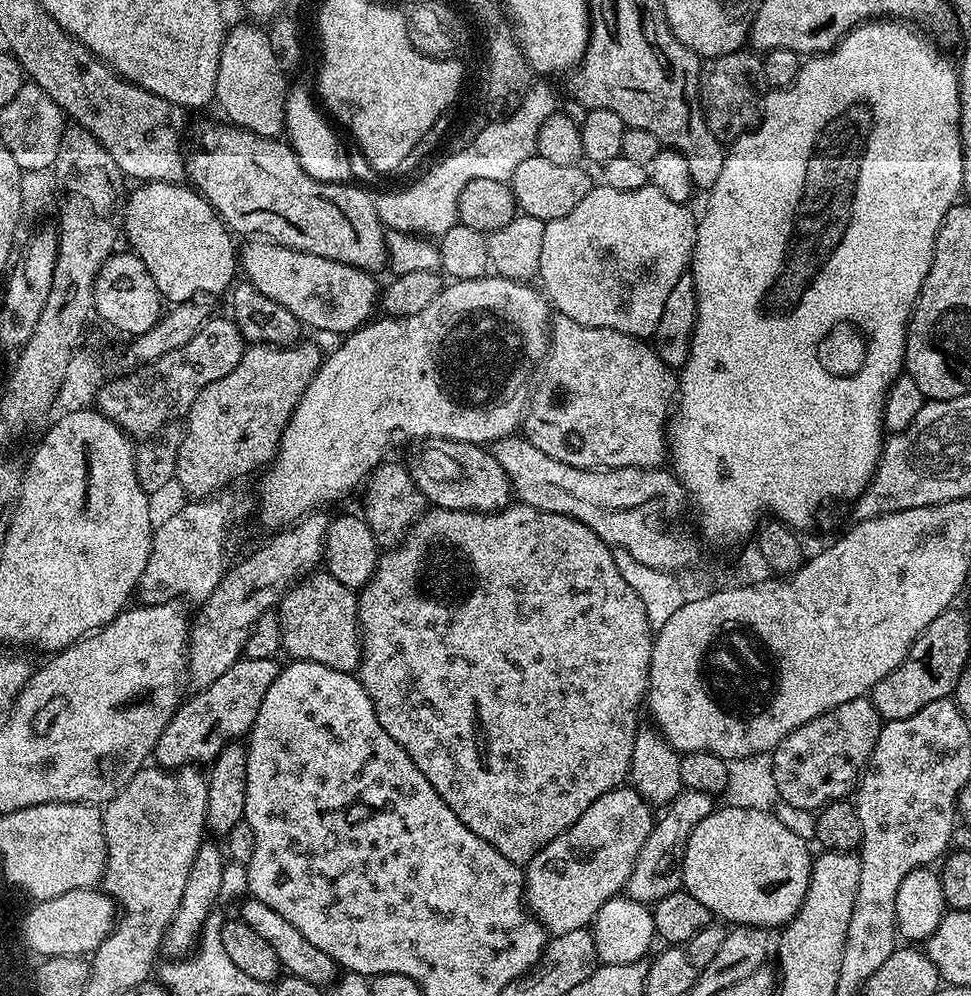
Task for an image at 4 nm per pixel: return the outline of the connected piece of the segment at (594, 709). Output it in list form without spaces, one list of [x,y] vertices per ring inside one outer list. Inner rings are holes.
[[[513,502],[498,512],[463,512],[462,510],[432,506],[417,516],[405,539],[381,555],[379,562],[376,563],[375,574],[358,592],[356,606],[360,619],[360,643],[362,645],[358,679],[366,690],[366,694],[370,694],[370,702],[374,702],[374,714],[378,714],[378,722],[382,722],[382,730],[386,730],[386,734],[390,734],[390,738],[394,738],[394,742],[398,742],[398,746],[402,746],[402,750],[406,750],[406,754],[410,754],[410,762],[414,762],[414,766],[418,766],[418,770],[422,770],[422,774],[426,774],[426,782],[430,782],[430,786],[434,786],[434,790],[438,790],[442,802],[446,802],[446,806],[450,806],[450,810],[454,810],[454,814],[458,814],[458,818],[462,818],[464,825],[470,830],[474,830],[474,834],[478,834],[478,838],[490,842],[490,846],[494,846],[494,850],[498,850],[498,854],[502,854],[502,858],[521,866],[527,865],[540,847],[549,844],[554,838],[558,838],[558,834],[562,834],[567,828],[574,826],[574,822],[578,822],[578,818],[582,818],[582,814],[586,814],[586,810],[590,810],[590,806],[594,806],[594,802],[598,802],[598,798],[602,798],[602,794],[606,794],[611,788],[621,787],[629,779],[628,771],[632,765],[636,729],[642,724],[640,708],[642,712],[642,705],[648,695],[648,675],[650,674],[654,629],[646,614],[646,606],[642,606],[642,598],[638,598],[638,594],[634,594],[634,586],[630,586],[630,582],[626,582],[626,578],[622,578],[622,574],[618,574],[618,566],[614,562],[612,554],[613,549],[605,540],[598,538],[598,534],[594,534],[594,530],[590,530],[590,526],[569,516],[543,512],[529,504]]]

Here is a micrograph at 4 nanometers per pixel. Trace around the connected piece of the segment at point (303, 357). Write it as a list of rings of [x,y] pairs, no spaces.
[[[256,342],[245,347],[244,357],[225,374],[218,382],[210,382],[194,398],[194,406],[190,406],[188,419],[184,421],[184,437],[178,446],[176,459],[175,483],[188,498],[207,498],[215,496],[227,486],[231,480],[252,472],[256,467],[267,465],[275,456],[280,446],[280,439],[314,374],[320,368],[322,351],[316,344],[297,342],[286,348],[278,348],[275,344]]]

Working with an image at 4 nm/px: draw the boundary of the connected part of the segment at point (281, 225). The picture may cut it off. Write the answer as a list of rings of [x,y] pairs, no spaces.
[[[223,122],[224,124],[208,124],[196,136],[196,149],[186,156],[186,176],[190,181],[191,187],[195,188],[201,196],[207,200],[208,205],[220,215],[221,220],[228,225],[233,233],[248,236],[244,238],[263,238],[270,244],[277,244],[278,246],[286,246],[293,248],[299,252],[306,254],[314,254],[318,258],[330,258],[334,262],[342,262],[349,264],[355,268],[361,268],[364,272],[373,274],[379,273],[379,268],[388,264],[387,242],[385,240],[386,229],[382,221],[378,218],[376,213],[376,201],[370,195],[367,196],[360,188],[351,188],[351,183],[327,184],[324,181],[316,181],[306,174],[306,170],[299,164],[296,157],[296,152],[292,145],[280,138],[273,138],[270,136],[259,136],[245,128],[237,128],[231,122]]]

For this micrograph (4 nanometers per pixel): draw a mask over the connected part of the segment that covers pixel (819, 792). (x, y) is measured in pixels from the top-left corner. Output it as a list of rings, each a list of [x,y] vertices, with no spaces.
[[[868,696],[842,702],[842,706],[834,706],[834,710],[826,710],[826,714],[798,726],[798,730],[782,738],[782,742],[778,742],[778,746],[771,751],[779,799],[790,806],[819,810],[830,802],[851,797],[860,783],[860,777],[864,775],[868,759],[872,757],[881,727],[882,721],[878,710]]]

